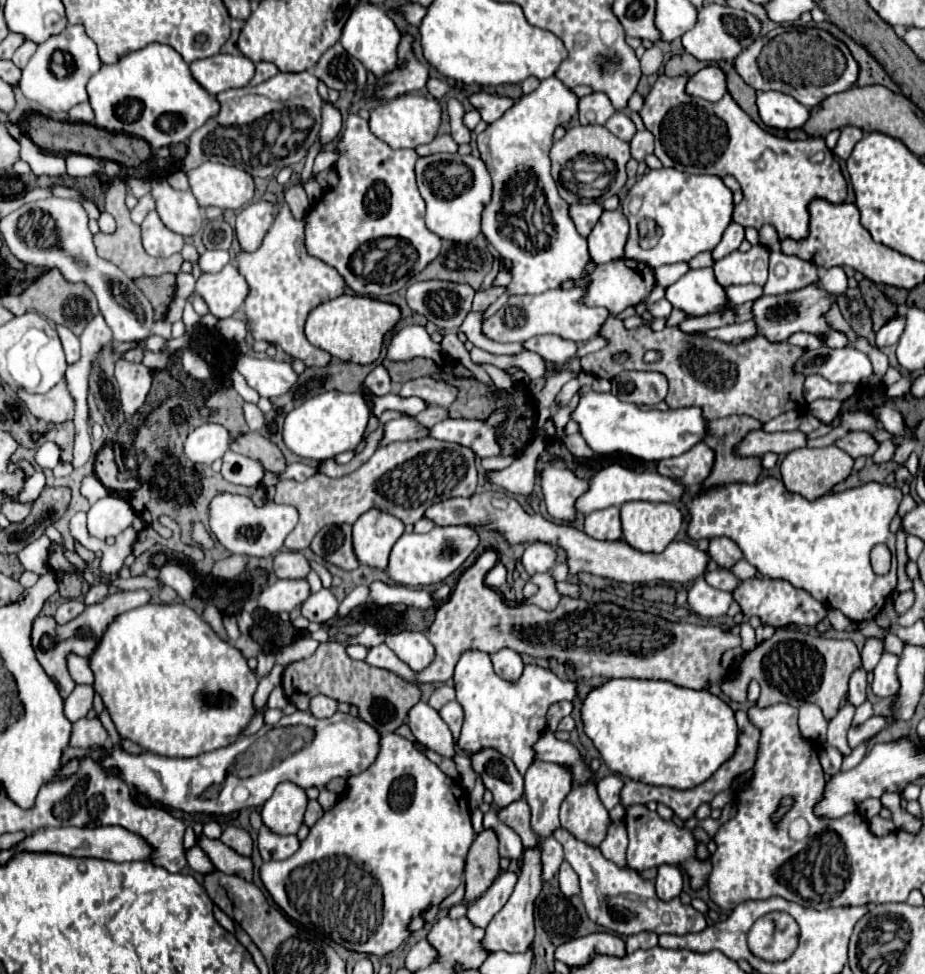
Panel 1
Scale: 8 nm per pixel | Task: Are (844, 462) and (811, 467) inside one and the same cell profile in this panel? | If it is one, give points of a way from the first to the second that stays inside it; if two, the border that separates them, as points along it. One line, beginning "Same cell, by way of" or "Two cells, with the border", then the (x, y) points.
Same cell, by way of (827, 466)

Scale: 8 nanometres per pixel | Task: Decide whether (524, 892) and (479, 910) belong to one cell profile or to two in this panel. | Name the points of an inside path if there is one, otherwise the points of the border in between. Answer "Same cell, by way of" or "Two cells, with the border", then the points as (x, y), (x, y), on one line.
Two cells, with the border (484, 929), (489, 925), (493, 916), (503, 908), (511, 897), (518, 876)

